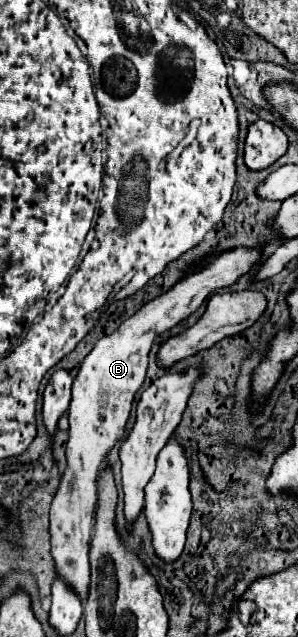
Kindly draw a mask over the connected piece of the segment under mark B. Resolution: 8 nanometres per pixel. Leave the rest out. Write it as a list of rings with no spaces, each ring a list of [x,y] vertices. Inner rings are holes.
[[[247,248],[219,254],[201,272],[191,274],[183,282],[175,284],[175,288],[171,288],[169,292],[147,302],[139,312],[121,322],[113,334],[103,336],[95,344],[93,352],[83,360],[79,374],[73,382],[73,398],[69,406],[67,470],[51,504],[51,554],[55,558],[55,568],[59,578],[79,596],[79,600],[83,600],[83,604],[89,594],[87,552],[93,528],[93,512],[97,504],[99,466],[105,460],[107,452],[113,448],[113,444],[123,436],[135,392],[141,388],[147,374],[147,354],[151,350],[153,338],[191,316],[209,294],[219,288],[231,286],[239,276],[247,274],[257,260],[259,250]],[[99,394],[109,396],[109,404],[105,408],[99,404]]]

